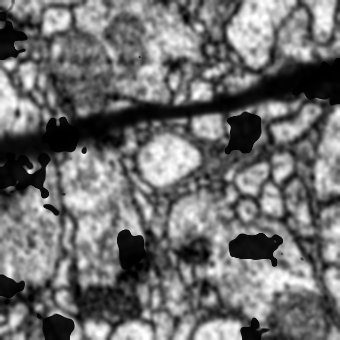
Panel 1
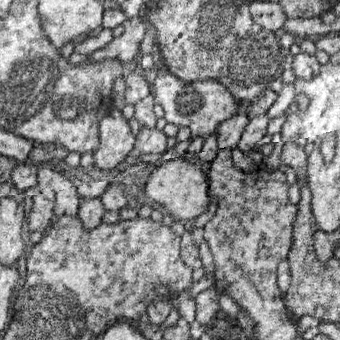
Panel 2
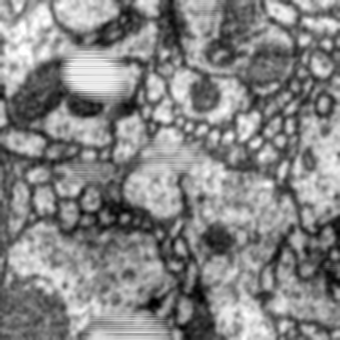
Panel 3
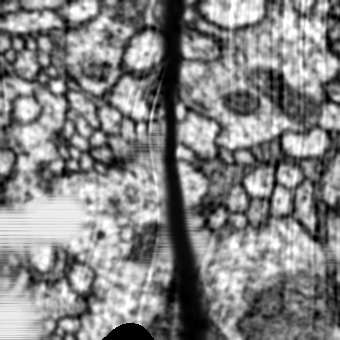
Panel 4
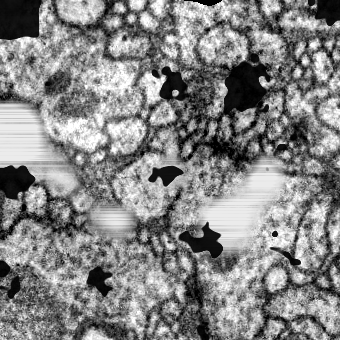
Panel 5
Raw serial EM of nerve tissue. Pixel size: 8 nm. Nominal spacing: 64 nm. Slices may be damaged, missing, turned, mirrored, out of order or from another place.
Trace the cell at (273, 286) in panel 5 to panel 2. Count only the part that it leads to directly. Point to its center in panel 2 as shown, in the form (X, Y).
(284, 271)

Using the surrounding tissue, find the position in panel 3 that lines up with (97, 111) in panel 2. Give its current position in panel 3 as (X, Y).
(115, 109)

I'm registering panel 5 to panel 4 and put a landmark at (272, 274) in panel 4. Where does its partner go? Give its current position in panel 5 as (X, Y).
(47, 274)

